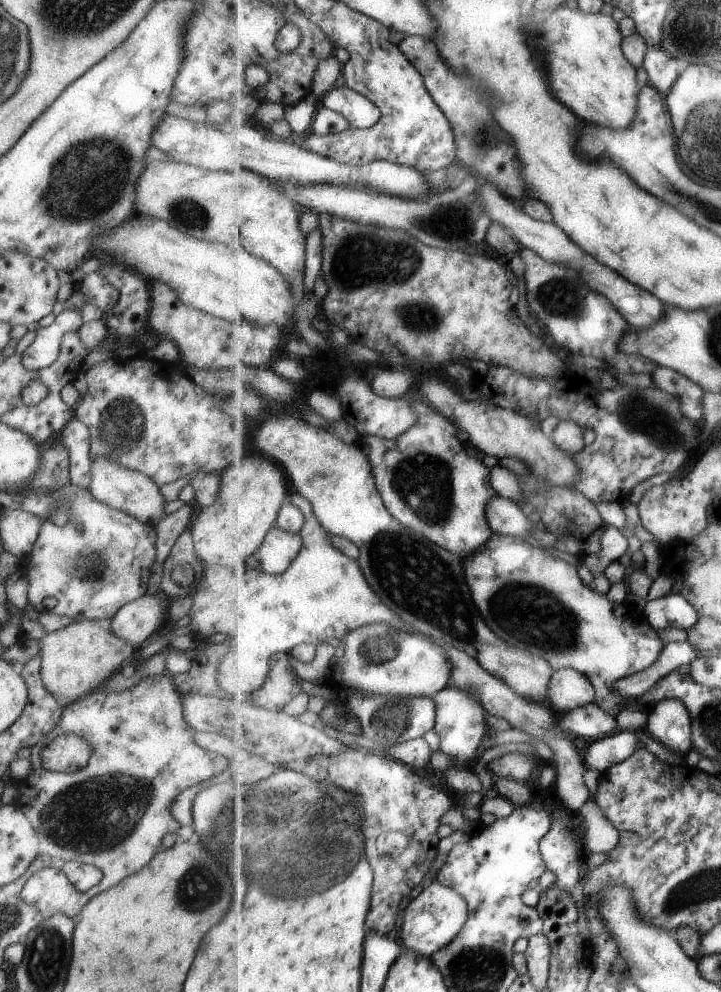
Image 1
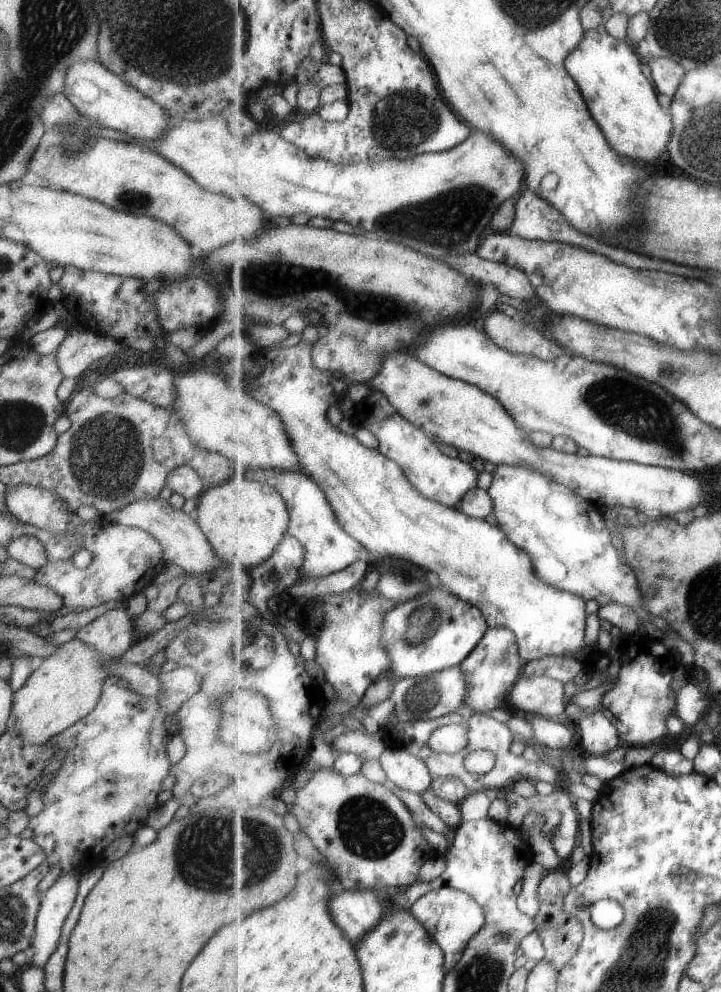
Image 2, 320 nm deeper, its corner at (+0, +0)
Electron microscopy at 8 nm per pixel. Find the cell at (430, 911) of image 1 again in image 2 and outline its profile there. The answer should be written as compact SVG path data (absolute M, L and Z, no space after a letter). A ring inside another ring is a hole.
M441 887L424 894L415 902L411 910L444 950L448 972L459 964L464 950L468 947L468 942L486 925L484 908L476 898L453 887Z

